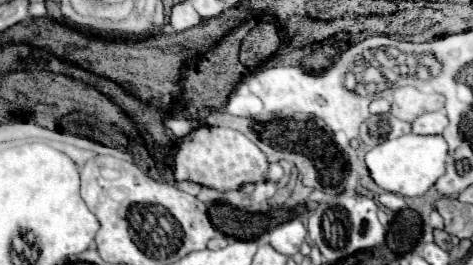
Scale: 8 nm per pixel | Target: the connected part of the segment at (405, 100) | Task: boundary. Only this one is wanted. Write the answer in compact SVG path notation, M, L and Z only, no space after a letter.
M406 85L394 91L392 99L392 115L402 121L414 121L422 113L438 111L444 105L444 97L438 93L420 93L418 89Z

